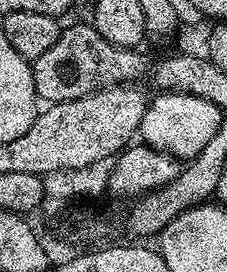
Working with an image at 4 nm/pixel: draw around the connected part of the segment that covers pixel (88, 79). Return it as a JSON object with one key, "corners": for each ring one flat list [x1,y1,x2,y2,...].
{"corners":[[77,23,60,32,56,45,41,57,32,60,35,91,42,102,52,104,71,102,98,89,117,84,138,82,147,71,149,63,140,50,113,45,92,24]]}

